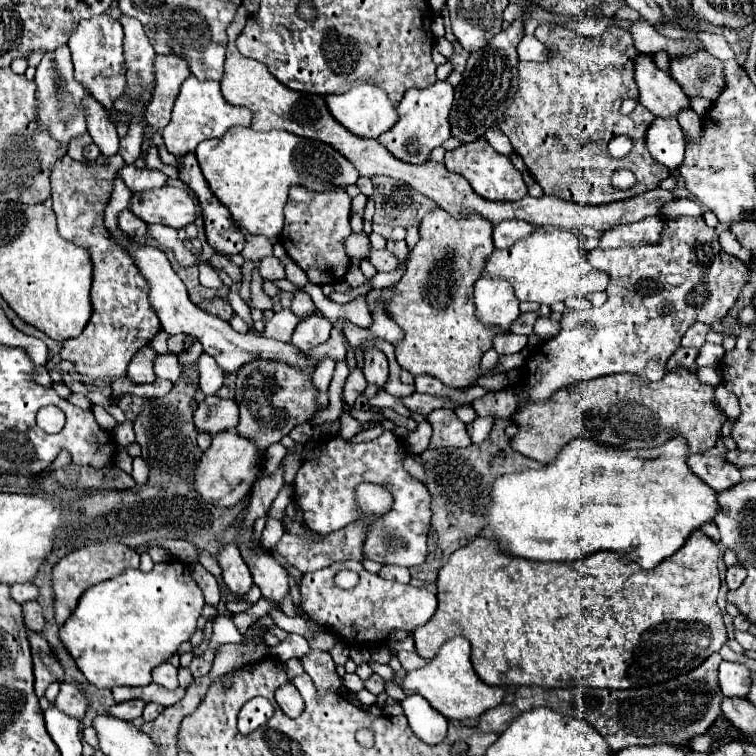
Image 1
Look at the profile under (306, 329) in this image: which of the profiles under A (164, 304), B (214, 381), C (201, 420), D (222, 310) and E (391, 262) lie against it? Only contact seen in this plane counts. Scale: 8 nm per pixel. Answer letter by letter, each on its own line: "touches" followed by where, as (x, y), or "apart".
A: touches (296, 347)
B: apart
C: apart
D: apart
E: apart

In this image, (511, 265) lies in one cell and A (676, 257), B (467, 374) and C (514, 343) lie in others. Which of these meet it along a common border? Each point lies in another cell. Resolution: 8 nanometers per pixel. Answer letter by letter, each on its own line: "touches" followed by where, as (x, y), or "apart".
A: touches (597, 269)
B: touches (485, 261)
C: apart

